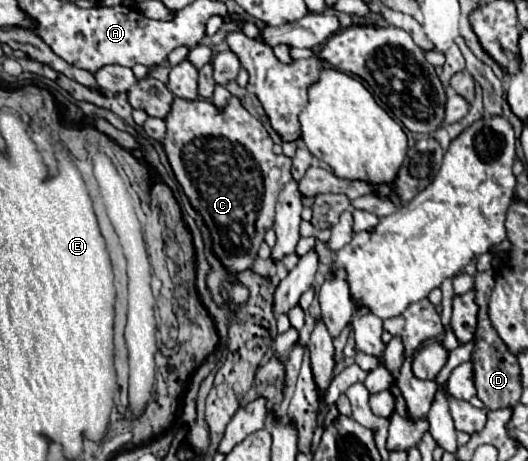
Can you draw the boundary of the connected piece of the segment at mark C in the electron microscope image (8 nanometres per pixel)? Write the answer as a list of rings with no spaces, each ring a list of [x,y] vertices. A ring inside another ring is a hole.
[[[234,96],[230,98],[224,112],[218,112],[218,108],[210,100],[174,98],[172,110],[166,116],[166,126],[168,132],[164,138],[164,152],[192,208],[202,216],[204,224],[210,230],[212,252],[218,256],[218,260],[230,274],[248,270],[258,254],[260,244],[264,242],[266,230],[272,228],[278,192],[286,182],[292,180],[290,176],[292,160],[286,158],[284,154],[278,156],[272,152],[274,144],[262,122],[248,114],[248,110]]]

